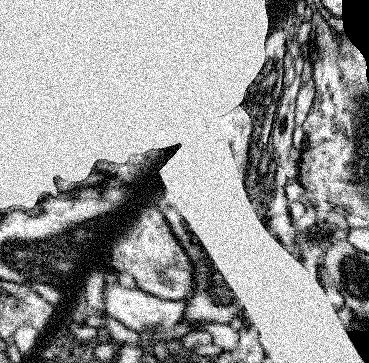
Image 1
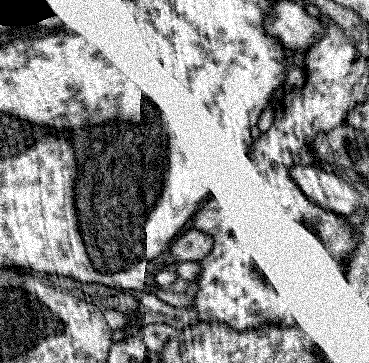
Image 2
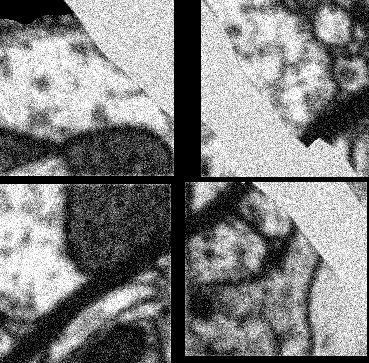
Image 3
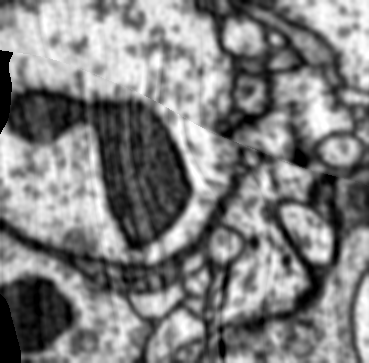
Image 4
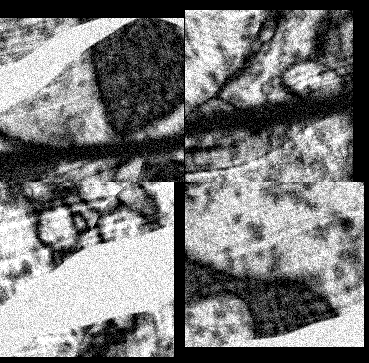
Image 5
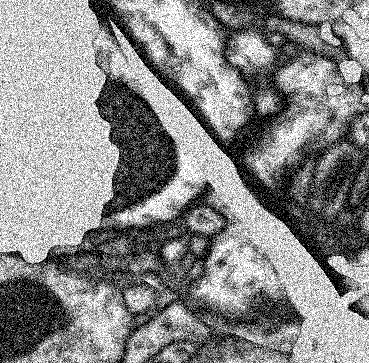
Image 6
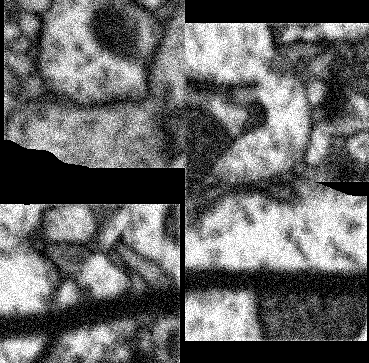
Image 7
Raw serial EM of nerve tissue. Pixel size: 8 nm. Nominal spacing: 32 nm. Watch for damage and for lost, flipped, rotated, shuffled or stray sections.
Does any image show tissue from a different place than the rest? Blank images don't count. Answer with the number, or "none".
1

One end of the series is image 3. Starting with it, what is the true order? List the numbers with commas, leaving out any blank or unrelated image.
3, 4, 5, 6, 2, 7

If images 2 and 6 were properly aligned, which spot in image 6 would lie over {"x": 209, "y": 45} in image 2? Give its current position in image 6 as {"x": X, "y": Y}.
{"x": 178, "y": 68}

